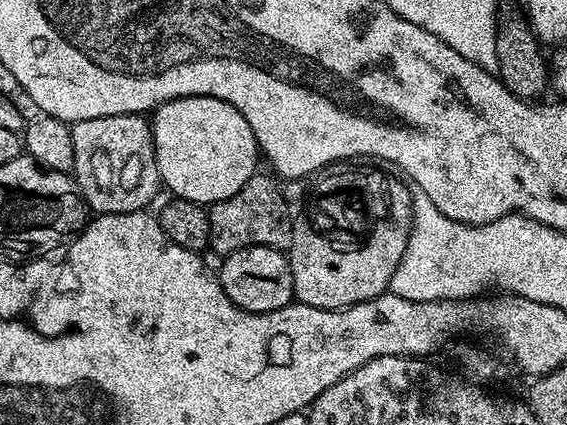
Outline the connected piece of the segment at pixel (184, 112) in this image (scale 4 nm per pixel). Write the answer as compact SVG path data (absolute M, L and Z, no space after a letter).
M182 97L160 105L150 118L151 138L157 159L159 180L164 186L172 189L174 196L181 201L192 201L204 207L216 205L229 195L237 195L251 176L257 172L258 161L261 161L261 150L253 135L253 127L229 103L212 97Z

